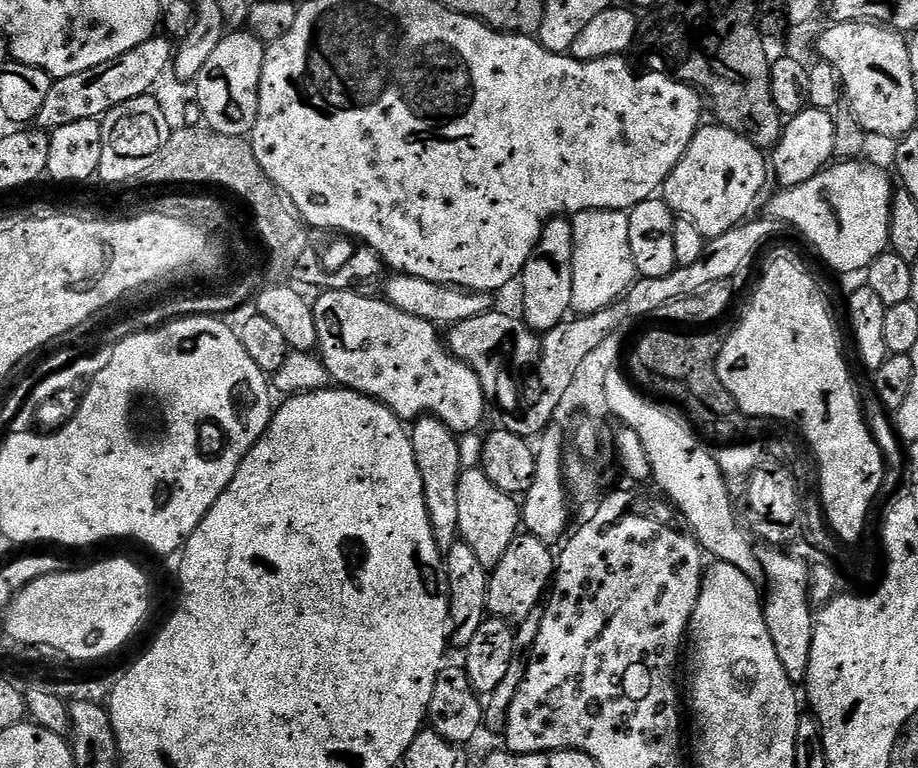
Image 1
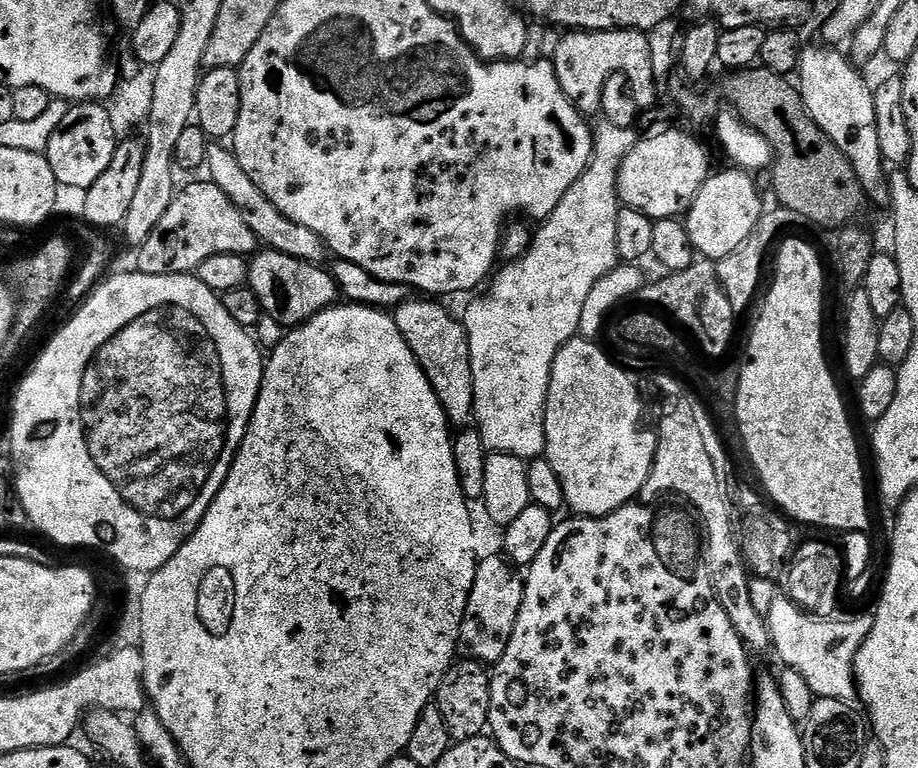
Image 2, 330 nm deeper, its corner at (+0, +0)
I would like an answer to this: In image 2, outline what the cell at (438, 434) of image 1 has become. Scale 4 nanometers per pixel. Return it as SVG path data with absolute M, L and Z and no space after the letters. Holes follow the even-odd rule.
M409 298L395 309L398 330L402 330L406 346L414 350L418 366L422 366L430 386L434 386L434 394L438 396L438 402L442 402L449 425L467 425L474 416L474 374L470 370L470 346L464 325L440 305L443 303L432 298L416 299L420 300Z

